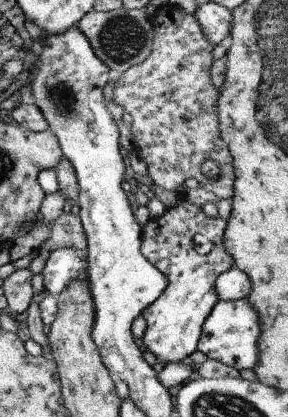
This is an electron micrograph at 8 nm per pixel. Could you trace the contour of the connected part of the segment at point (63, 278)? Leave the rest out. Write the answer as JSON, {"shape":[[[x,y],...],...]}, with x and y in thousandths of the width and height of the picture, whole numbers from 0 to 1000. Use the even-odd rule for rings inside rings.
{"shape":[[[208,595],[201,600],[181,600],[174,614],[160,628],[160,638],[149,647],[153,657],[153,688],[174,707],[201,707],[215,695],[226,695],[226,688],[257,671],[271,667],[302,664],[302,645],[309,643],[306,621],[288,621],[281,602],[257,595]]]}

